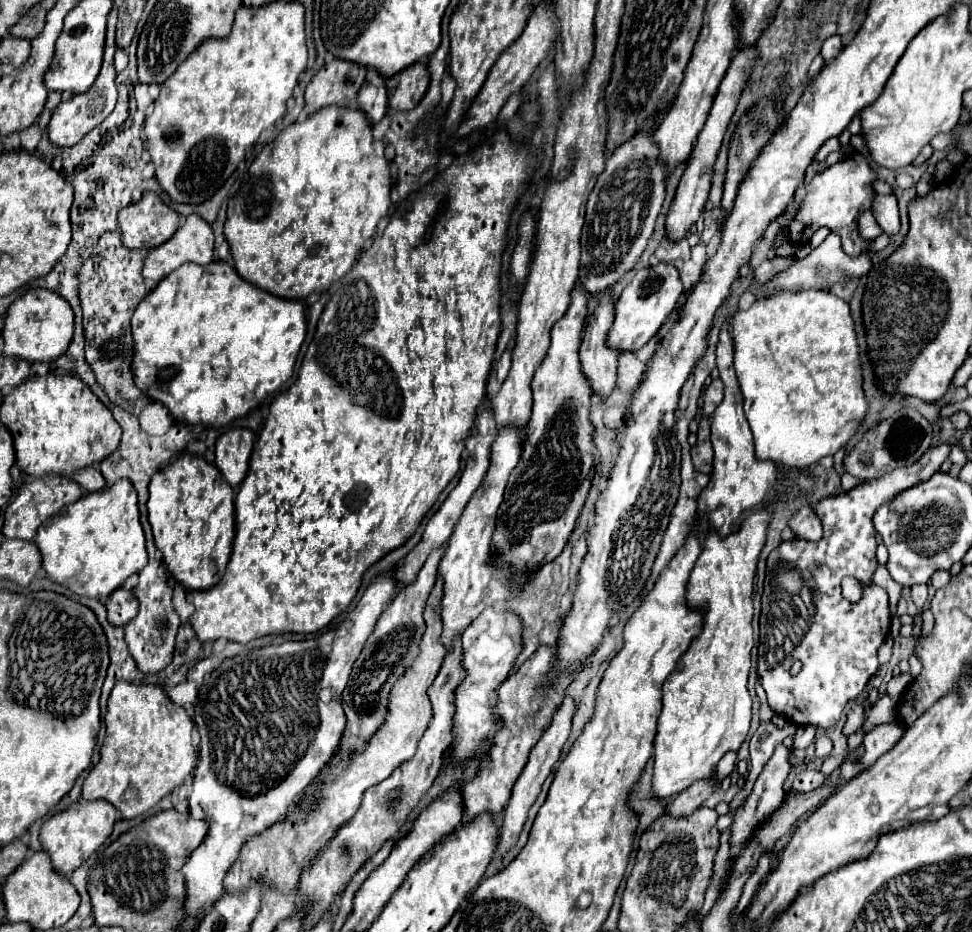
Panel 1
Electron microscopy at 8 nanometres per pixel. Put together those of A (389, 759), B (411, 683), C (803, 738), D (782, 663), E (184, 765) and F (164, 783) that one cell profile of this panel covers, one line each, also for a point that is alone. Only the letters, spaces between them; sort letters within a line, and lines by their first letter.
A B
C
D
E F

